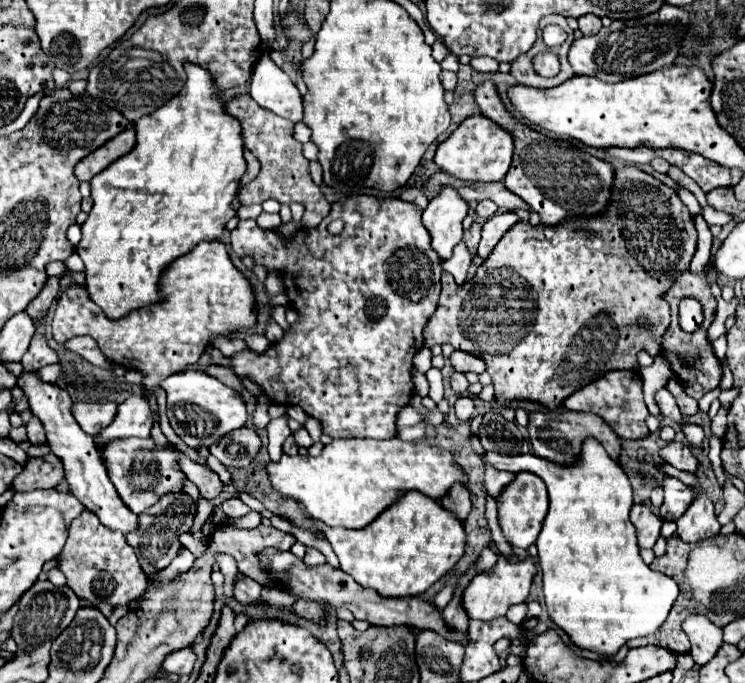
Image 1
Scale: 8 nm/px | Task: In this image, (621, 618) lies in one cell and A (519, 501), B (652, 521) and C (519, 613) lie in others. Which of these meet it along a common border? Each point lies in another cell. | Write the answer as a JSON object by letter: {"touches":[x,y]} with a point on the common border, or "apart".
{"A":{"touches":[547,497]},"B":{"touches":[634,526]},"C":"apart"}

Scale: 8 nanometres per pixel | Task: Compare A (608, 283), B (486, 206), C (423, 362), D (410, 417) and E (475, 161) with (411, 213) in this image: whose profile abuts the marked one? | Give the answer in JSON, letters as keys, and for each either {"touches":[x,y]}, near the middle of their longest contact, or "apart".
{"A":{"touches":[436,307]},"B":"apart","C":{"touches":[414,355]},"D":{"touches":[398,413]},"E":"apart"}

